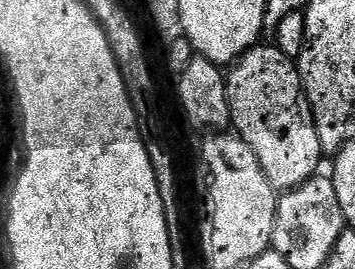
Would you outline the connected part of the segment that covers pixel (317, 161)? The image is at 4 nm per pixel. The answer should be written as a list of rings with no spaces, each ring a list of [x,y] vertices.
[[[269,42],[251,48],[228,69],[225,93],[232,131],[251,146],[274,190],[290,192],[318,175],[323,153],[297,60],[287,58]]]

